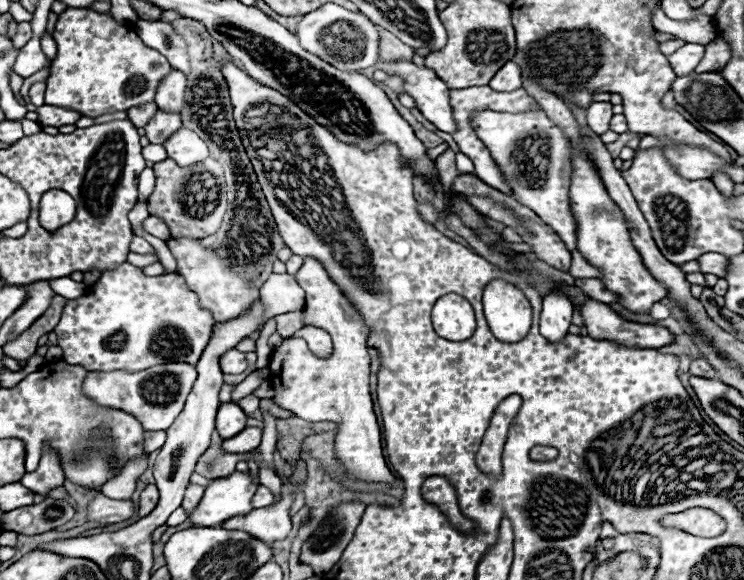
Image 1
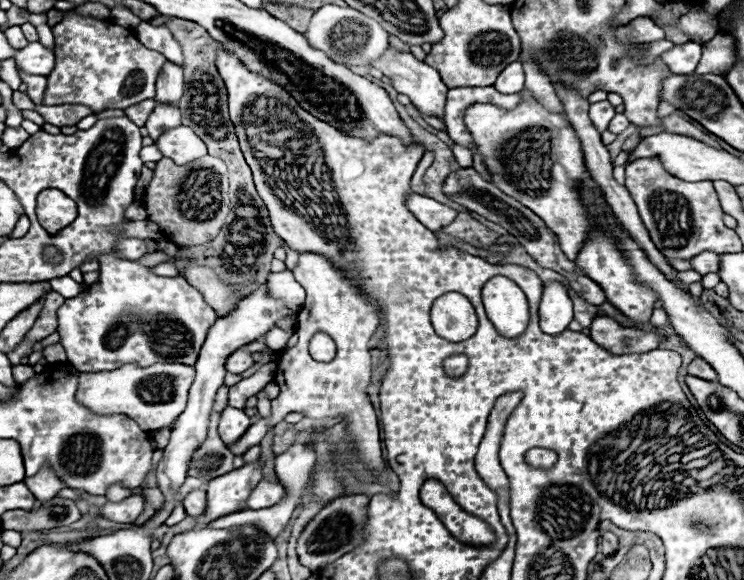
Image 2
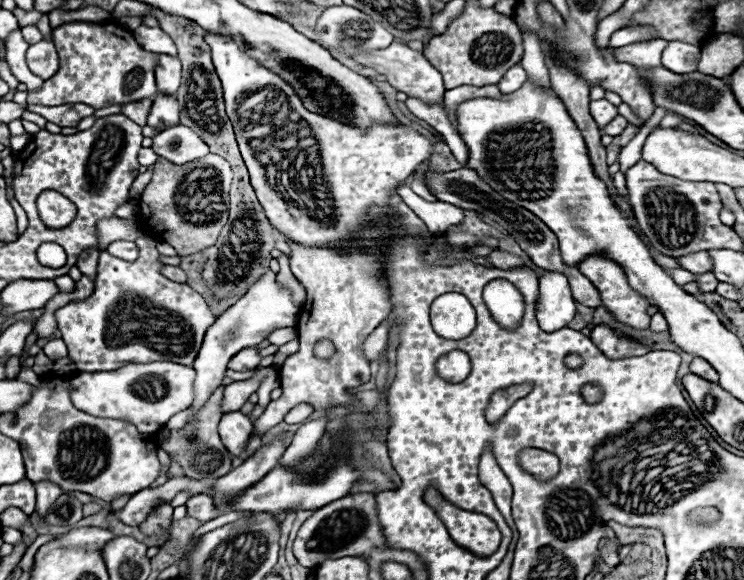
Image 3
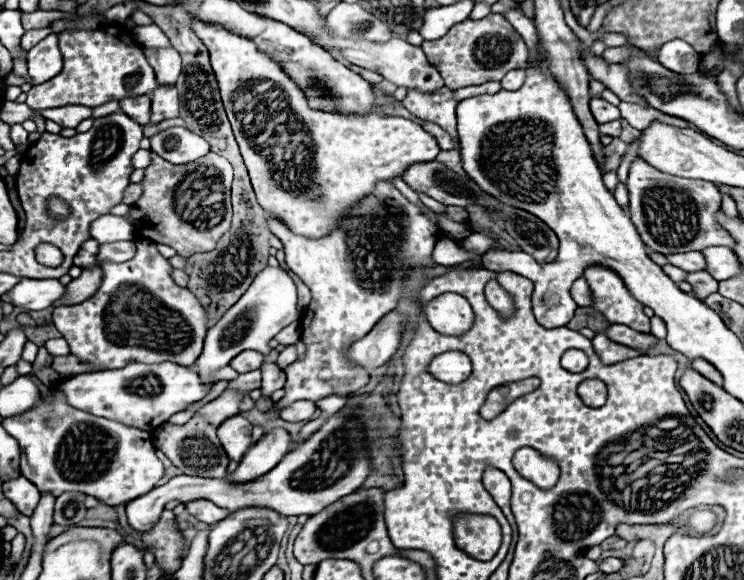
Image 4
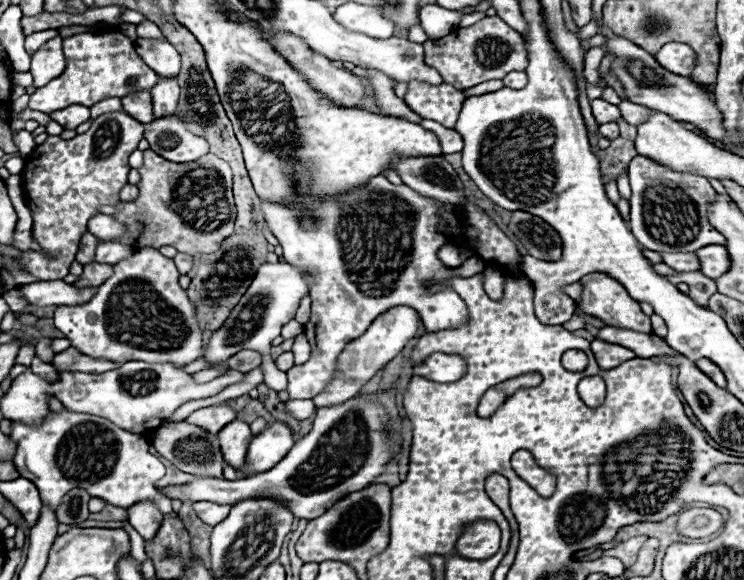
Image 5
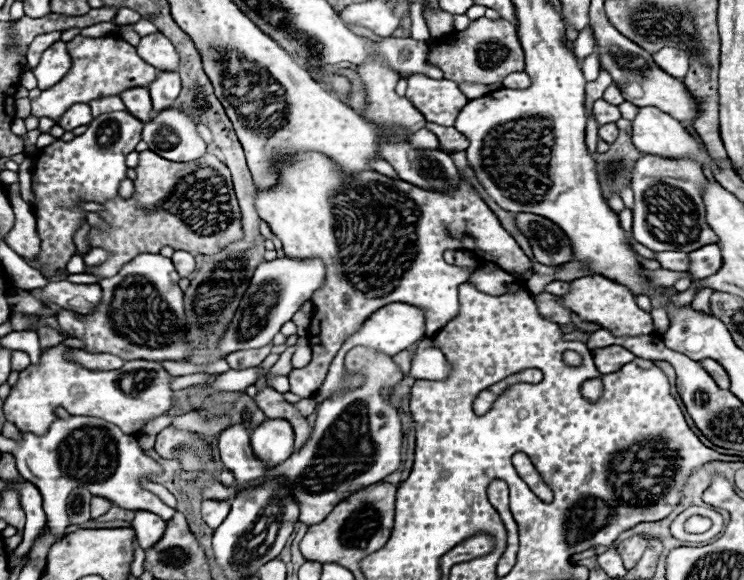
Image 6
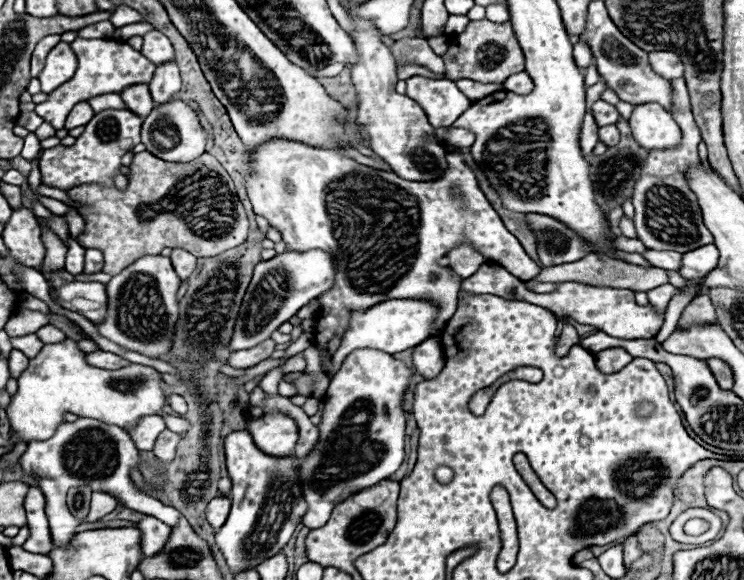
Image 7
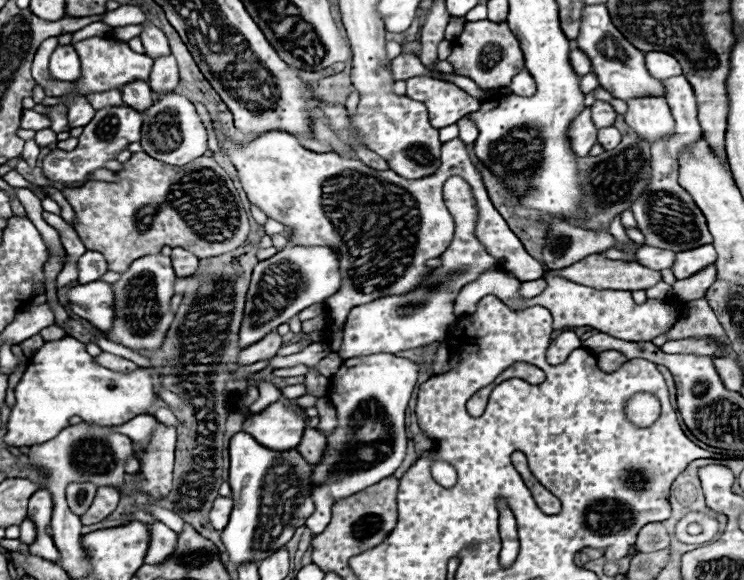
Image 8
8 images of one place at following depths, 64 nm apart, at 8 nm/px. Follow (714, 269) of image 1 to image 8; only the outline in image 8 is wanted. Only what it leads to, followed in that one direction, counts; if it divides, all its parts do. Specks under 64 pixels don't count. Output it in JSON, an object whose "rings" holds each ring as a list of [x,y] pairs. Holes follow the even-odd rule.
{"rings":[[[642,246],[638,252],[638,262],[642,266],[654,268],[654,270],[664,270],[664,268],[672,268],[674,260],[676,260],[676,252],[668,252],[668,250],[660,250],[660,248],[648,248]]]}

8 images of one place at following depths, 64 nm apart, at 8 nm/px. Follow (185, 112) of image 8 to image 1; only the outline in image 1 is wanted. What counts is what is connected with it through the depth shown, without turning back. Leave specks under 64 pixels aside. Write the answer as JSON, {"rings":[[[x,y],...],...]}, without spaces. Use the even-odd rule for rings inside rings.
{"rings":[[[180,128],[180,132],[174,132],[174,136],[164,142],[164,148],[168,152],[168,158],[176,160],[176,164],[180,166],[190,166],[208,158],[208,146],[196,132],[188,128]]]}

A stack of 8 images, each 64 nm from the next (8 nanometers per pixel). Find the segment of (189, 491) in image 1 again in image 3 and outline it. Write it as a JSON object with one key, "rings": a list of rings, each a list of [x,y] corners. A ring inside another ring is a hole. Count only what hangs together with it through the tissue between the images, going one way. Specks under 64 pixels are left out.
{"rings":[[[194,494],[194,496],[190,496],[188,502],[186,502],[186,508],[188,508],[188,516],[192,516],[192,518],[196,518],[200,522],[212,520],[218,514],[222,514],[222,512],[218,512],[214,508],[212,498],[208,494]]]}

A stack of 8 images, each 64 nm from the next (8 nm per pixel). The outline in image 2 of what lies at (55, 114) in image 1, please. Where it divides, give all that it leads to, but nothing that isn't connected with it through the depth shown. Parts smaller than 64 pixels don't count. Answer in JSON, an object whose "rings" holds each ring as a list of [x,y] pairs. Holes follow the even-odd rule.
{"rings":[[[64,104],[60,106],[36,105],[36,112],[42,114],[46,124],[52,124],[52,126],[58,126],[58,128],[76,126],[84,116],[92,114],[92,110],[88,110],[88,107],[79,104]]]}

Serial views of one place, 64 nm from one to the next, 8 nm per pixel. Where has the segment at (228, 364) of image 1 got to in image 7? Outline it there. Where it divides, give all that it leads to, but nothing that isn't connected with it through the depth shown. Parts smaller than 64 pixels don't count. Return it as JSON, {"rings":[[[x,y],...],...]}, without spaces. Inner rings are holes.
{"rings":[[[266,340],[264,344],[256,346],[256,348],[248,348],[244,352],[232,352],[230,358],[228,358],[228,364],[232,368],[250,368],[250,366],[256,366],[258,362],[270,358],[270,354],[274,352],[274,342],[272,340]]]}

